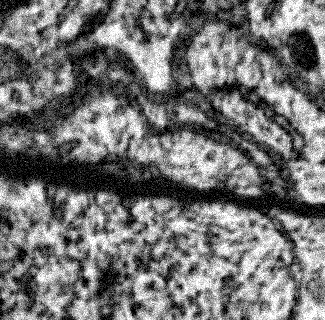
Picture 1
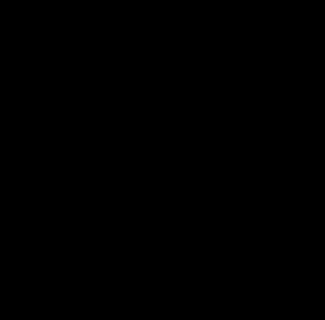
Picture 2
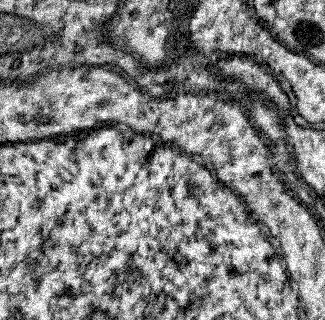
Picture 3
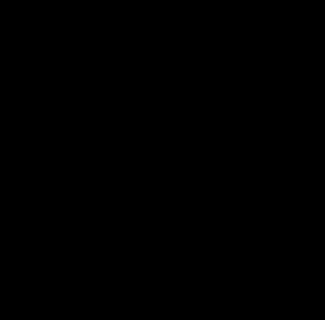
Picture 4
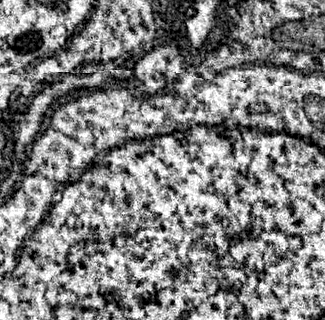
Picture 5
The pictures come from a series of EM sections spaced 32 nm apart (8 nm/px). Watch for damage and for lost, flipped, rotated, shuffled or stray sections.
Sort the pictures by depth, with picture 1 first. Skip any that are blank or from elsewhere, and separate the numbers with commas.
1, 3, 5

